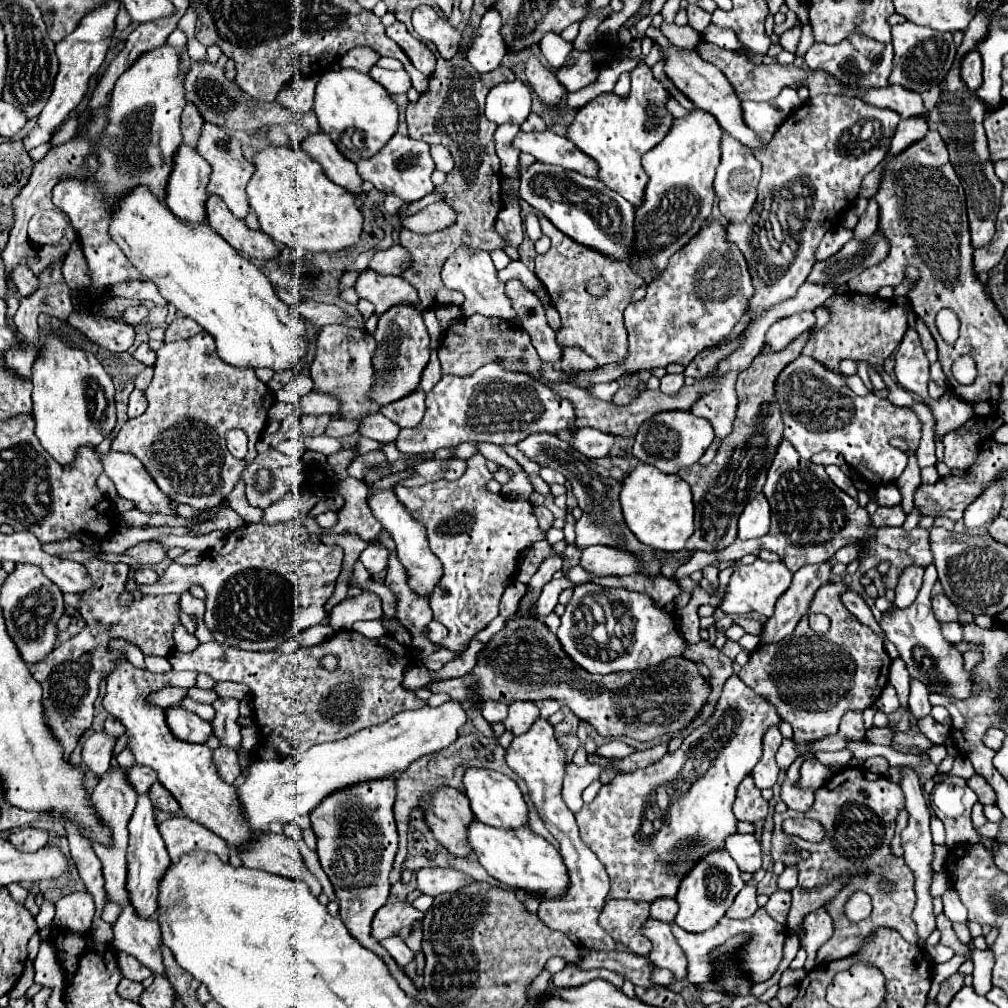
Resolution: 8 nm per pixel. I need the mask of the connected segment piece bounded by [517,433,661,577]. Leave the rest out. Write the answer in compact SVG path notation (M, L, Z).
M533 433L527 439L523 439L521 443L517 443L517 447L531 461L539 463L541 467L551 467L551 469L563 473L567 477L567 481L571 483L573 495L577 497L577 503L583 511L581 519L577 521L577 527L575 527L575 531L577 531L575 547L579 547L583 551L585 547L591 547L591 545L607 545L607 547L619 547L621 551L629 551L633 555L641 555L641 557L645 555L645 567L639 569L637 573L645 573L647 577L661 575L661 563L657 561L657 553L653 553L653 549L645 547L643 543L637 543L637 537L629 531L629 527L625 527L625 519L621 515L621 503L619 503L621 483L611 477L609 469L597 465L593 459L577 453L565 441L561 441L549 433Z

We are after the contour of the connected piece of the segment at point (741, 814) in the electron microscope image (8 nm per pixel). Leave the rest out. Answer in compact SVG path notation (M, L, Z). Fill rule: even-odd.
M747 777L737 791L737 799L733 803L733 813L737 821L757 823L763 821L769 813L767 801L761 797L761 791L753 785L753 777Z

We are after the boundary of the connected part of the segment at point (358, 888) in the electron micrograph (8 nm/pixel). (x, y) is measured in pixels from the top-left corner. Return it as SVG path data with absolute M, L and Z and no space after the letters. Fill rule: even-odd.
M381 779L359 783L349 789L337 791L323 799L321 805L311 813L311 825L317 835L317 855L323 871L333 883L335 895L339 899L339 915L349 933L369 951L379 955L391 975L397 979L399 987L413 999L419 999L419 989L405 975L401 967L393 963L393 957L371 939L371 921L379 907L387 903L389 897L389 871L393 857L397 853L397 829L393 819L395 801L395 779Z

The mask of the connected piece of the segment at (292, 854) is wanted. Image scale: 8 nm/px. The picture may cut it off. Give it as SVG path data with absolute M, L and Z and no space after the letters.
M263 831L253 845L249 845L247 851L237 853L245 867L261 869L273 875L289 877L295 881L303 881L309 885L311 893L315 897L321 895L321 883L317 877L305 867L301 853L295 845L295 841L287 839L285 835L275 835L269 831Z

